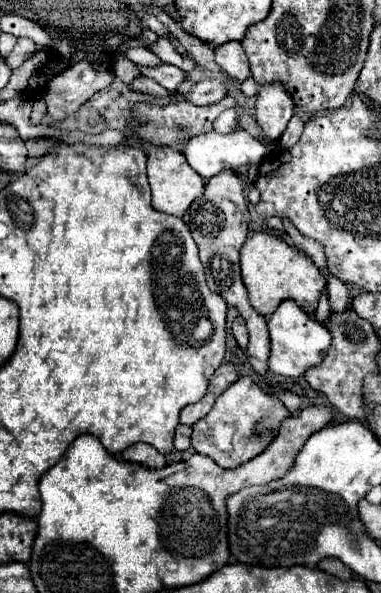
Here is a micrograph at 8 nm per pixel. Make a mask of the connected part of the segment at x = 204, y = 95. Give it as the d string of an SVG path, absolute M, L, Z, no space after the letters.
M205 78L205 80L201 80L199 84L193 86L193 90L187 94L187 100L197 104L197 106L205 106L205 104L219 102L225 96L227 96L227 90L225 90L225 82L223 80Z

